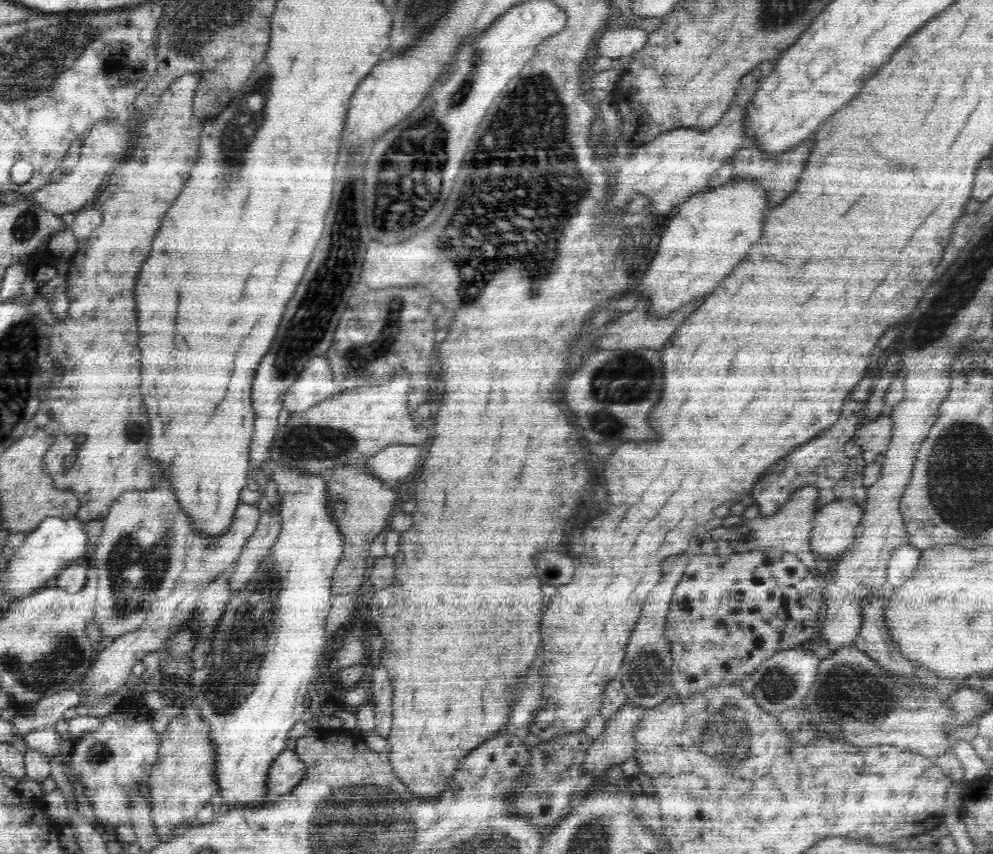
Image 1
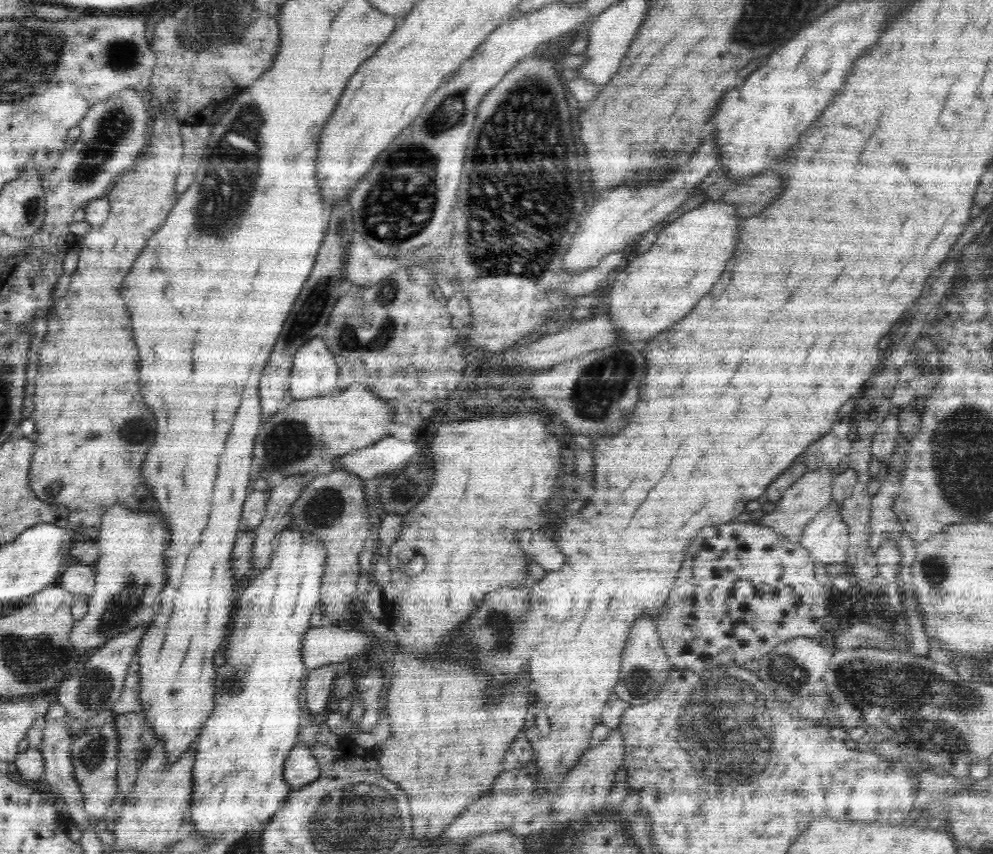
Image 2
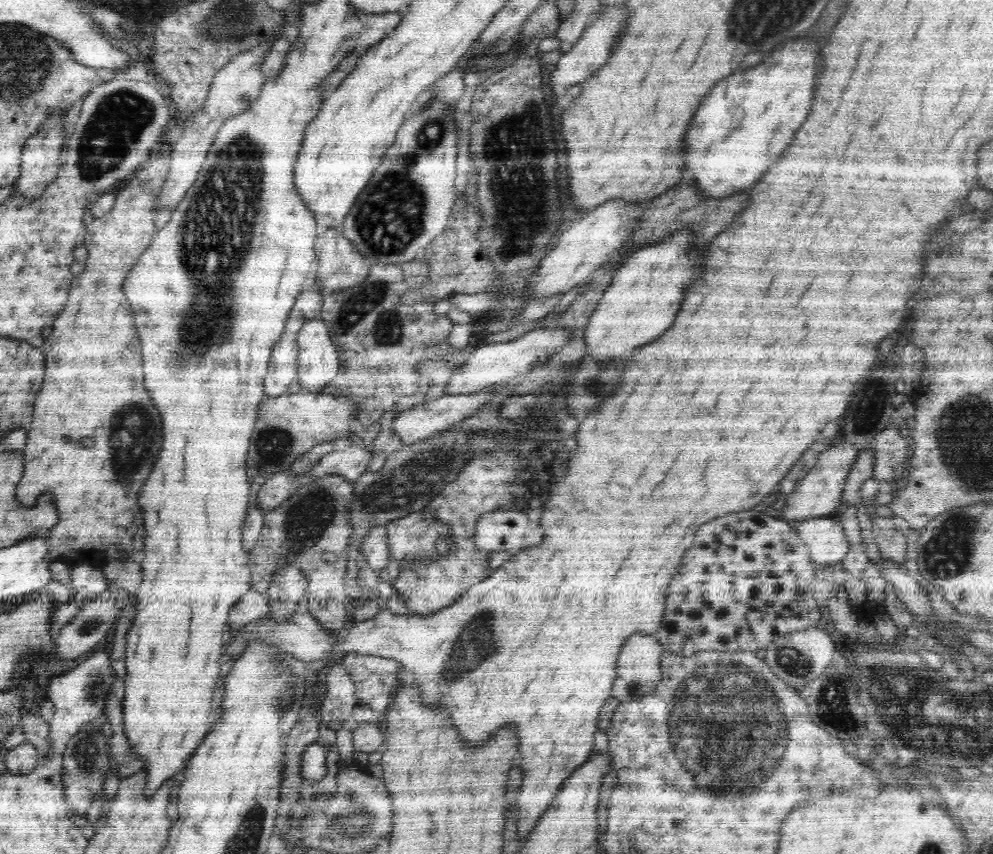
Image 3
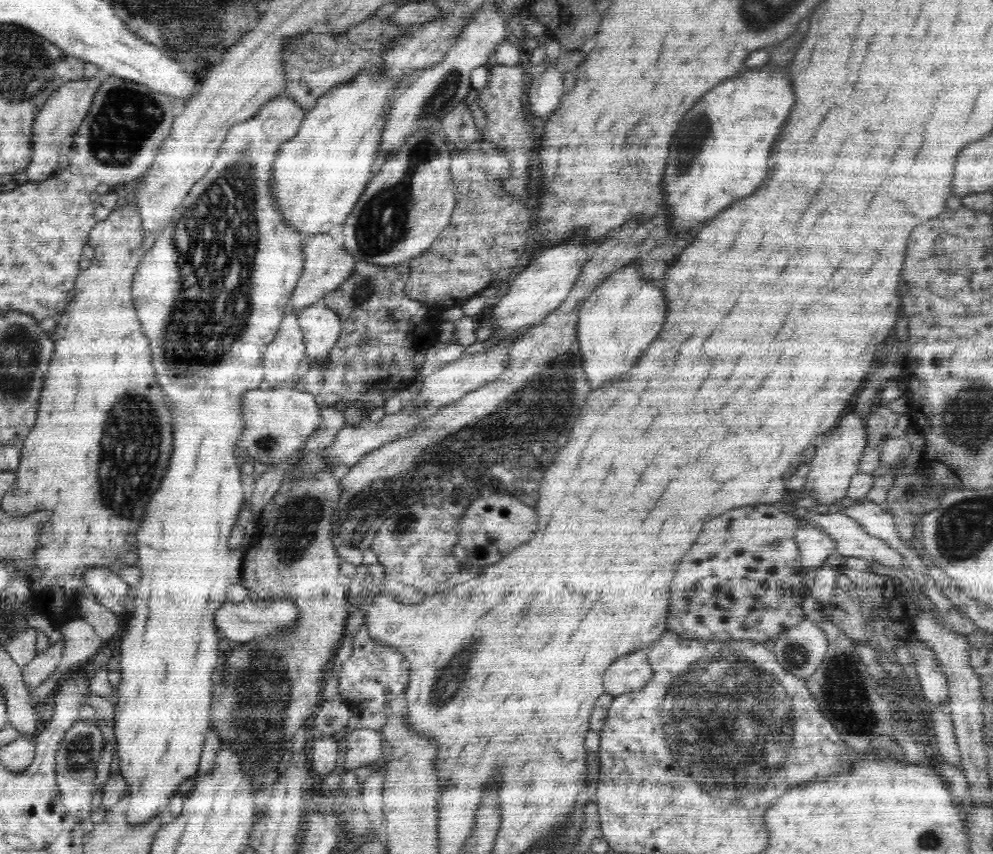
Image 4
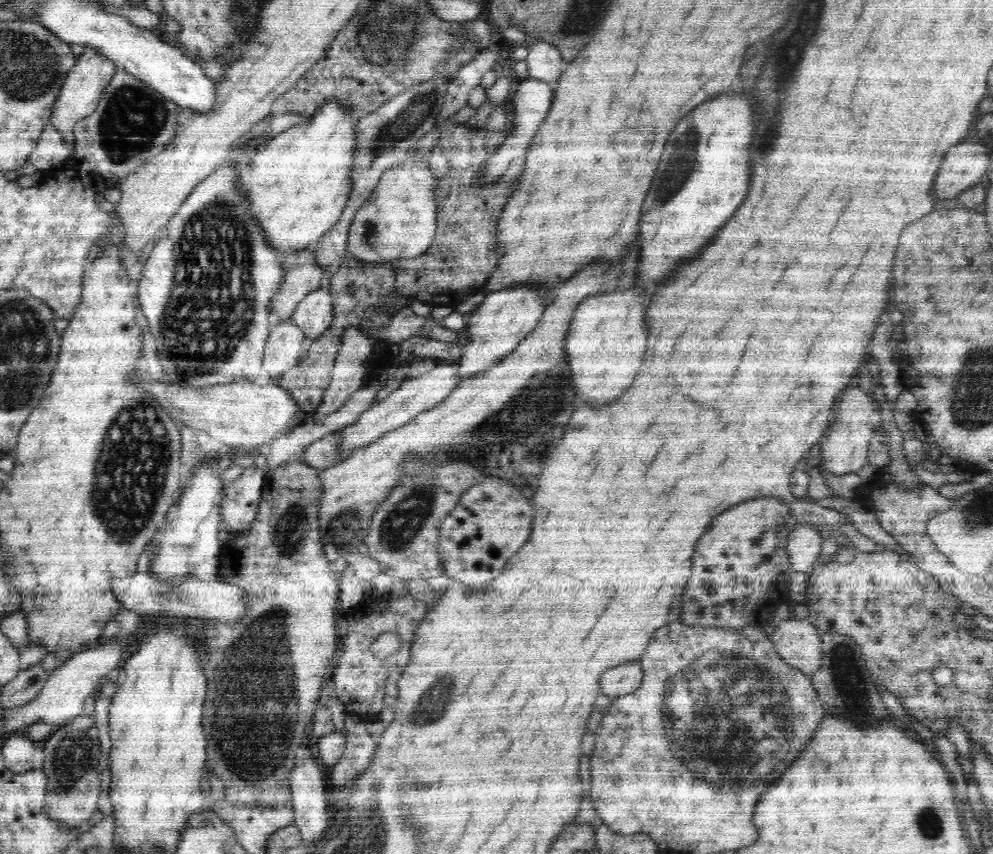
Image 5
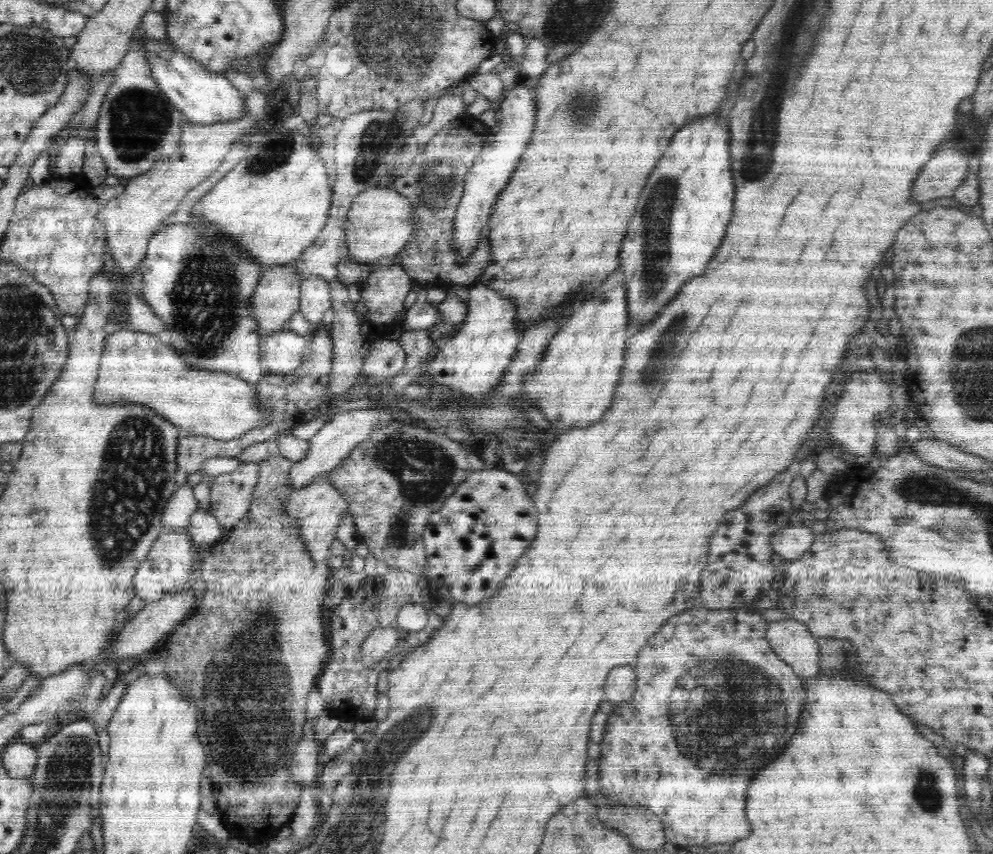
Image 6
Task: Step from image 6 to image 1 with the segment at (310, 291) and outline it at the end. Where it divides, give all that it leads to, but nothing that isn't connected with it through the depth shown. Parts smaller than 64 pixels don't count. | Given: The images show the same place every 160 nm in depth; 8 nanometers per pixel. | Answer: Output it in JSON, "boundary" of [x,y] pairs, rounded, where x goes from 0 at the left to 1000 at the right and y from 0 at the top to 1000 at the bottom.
{"boundary":[[[318,417],[306,429],[306,436],[290,454],[285,477],[291,485],[302,485],[320,471],[336,464],[340,452],[336,448],[333,426],[328,417]]]}

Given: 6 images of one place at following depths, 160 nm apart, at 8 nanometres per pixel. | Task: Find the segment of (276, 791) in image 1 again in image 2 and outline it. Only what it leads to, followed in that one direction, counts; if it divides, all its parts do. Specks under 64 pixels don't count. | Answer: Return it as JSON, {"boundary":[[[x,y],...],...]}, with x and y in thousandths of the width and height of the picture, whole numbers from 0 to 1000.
{"boundary":[[[298,871],[290,882],[286,892],[285,912],[291,918],[292,925],[304,923],[322,907],[322,896],[314,885],[308,871]]]}

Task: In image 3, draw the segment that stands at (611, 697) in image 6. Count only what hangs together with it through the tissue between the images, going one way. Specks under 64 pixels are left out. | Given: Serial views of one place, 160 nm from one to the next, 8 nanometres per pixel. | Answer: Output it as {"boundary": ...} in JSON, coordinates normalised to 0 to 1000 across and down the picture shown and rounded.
{"boundary":[[[636,742],[630,754],[626,756],[626,763],[621,772],[620,796],[617,799],[615,816],[624,822],[642,821],[645,817],[654,815],[664,803],[667,794],[666,776],[668,758],[665,752],[655,742]]]}

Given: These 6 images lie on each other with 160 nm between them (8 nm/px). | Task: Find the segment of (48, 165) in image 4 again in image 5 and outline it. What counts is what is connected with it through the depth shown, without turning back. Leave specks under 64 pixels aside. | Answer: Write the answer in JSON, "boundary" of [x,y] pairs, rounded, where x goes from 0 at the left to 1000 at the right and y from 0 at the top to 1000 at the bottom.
{"boundary":[[[87,54],[85,57],[86,62],[77,68],[77,75],[73,77],[73,82],[64,93],[49,141],[50,145],[63,158],[63,162],[73,158],[77,144],[97,129],[106,103],[119,82],[117,75],[105,68],[92,54]]]}

